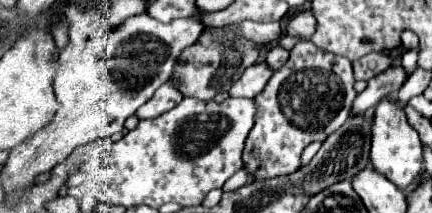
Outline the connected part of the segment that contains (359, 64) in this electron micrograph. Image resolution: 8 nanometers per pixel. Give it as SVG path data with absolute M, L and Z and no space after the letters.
M369 54L361 60L355 60L353 62L353 74L355 74L355 80L371 80L373 76L377 76L379 72L387 70L391 66L391 58L385 56L385 54Z

